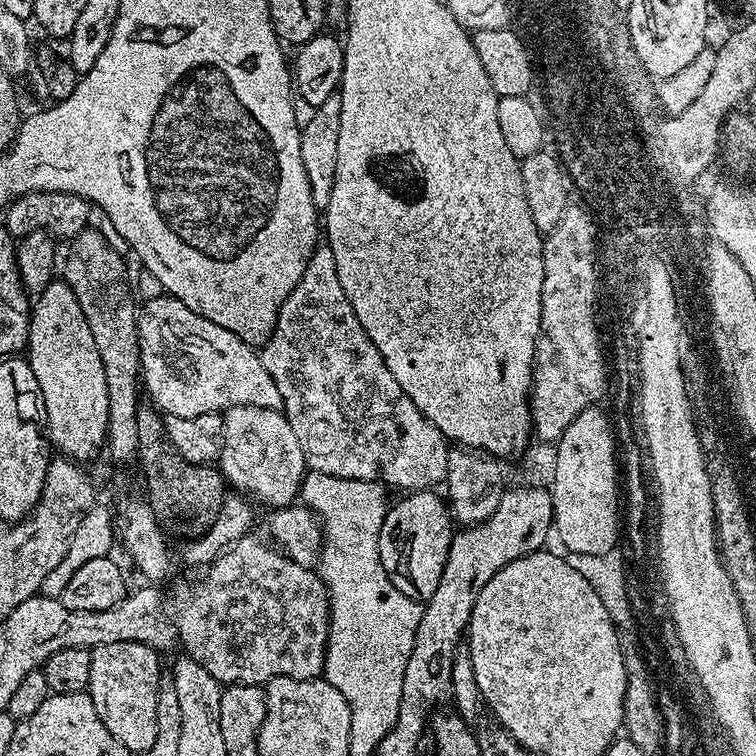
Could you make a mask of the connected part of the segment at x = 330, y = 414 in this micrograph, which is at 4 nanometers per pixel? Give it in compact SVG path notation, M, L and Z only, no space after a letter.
M326 242L312 252L310 262L306 262L306 274L290 290L286 302L280 304L274 330L259 353L262 366L266 366L274 386L278 386L278 394L282 394L284 417L290 422L290 430L294 430L305 465L311 471L351 480L378 480L389 489L432 490L443 485L448 473L449 441L410 402L402 386L394 382L394 374L386 370L382 354L362 330L350 298L346 298L346 290L338 282L334 250Z

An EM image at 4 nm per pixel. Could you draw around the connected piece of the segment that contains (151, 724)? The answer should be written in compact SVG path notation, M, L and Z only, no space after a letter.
M110 642L92 649L88 696L98 710L98 718L128 748L129 753L143 754L154 746L158 734L158 690L160 689L160 660L157 649L138 642Z

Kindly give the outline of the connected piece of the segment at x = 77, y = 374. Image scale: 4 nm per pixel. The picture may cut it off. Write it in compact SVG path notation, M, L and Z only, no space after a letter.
M53 279L35 297L28 318L28 365L38 378L38 390L42 401L42 416L46 421L46 435L51 447L56 448L61 457L77 462L92 460L105 447L108 438L108 391L106 390L106 370L102 370L102 358L98 358L98 346L94 346L94 334L86 326L86 314L74 298L74 290L63 279Z

